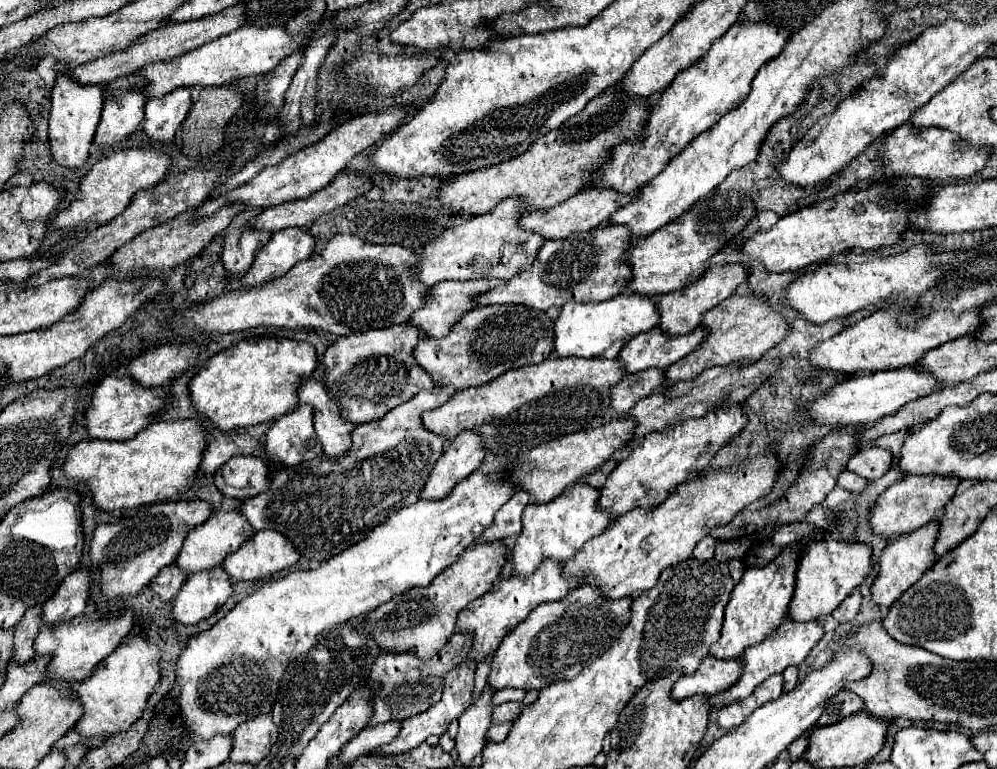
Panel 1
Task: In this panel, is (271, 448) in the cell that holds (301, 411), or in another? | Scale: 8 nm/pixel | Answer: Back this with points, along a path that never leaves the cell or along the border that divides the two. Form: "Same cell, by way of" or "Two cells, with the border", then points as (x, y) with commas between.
Same cell, by way of (291, 431)

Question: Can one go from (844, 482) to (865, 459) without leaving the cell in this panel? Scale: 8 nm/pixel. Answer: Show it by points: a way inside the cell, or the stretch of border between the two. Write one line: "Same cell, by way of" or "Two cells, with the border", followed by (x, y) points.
Two cells, with the border (847, 469), (851, 470), (852, 472), (856, 472), (856, 474), (859, 474), (860, 476), (863, 476), (864, 478), (867, 478), (871, 481)

